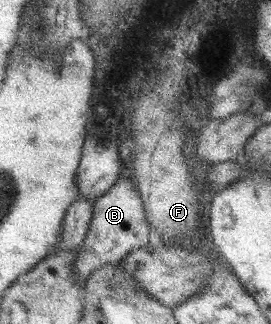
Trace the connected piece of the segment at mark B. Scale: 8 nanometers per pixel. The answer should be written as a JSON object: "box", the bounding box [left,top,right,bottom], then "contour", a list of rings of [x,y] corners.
{"box":[72,178,150,283],"contour":[[[120,178],[107,194],[94,199],[91,221],[84,242],[76,251],[72,269],[76,279],[85,283],[86,279],[100,267],[108,263],[118,263],[131,250],[138,250],[148,244],[150,225],[136,183],[129,178]]]}

